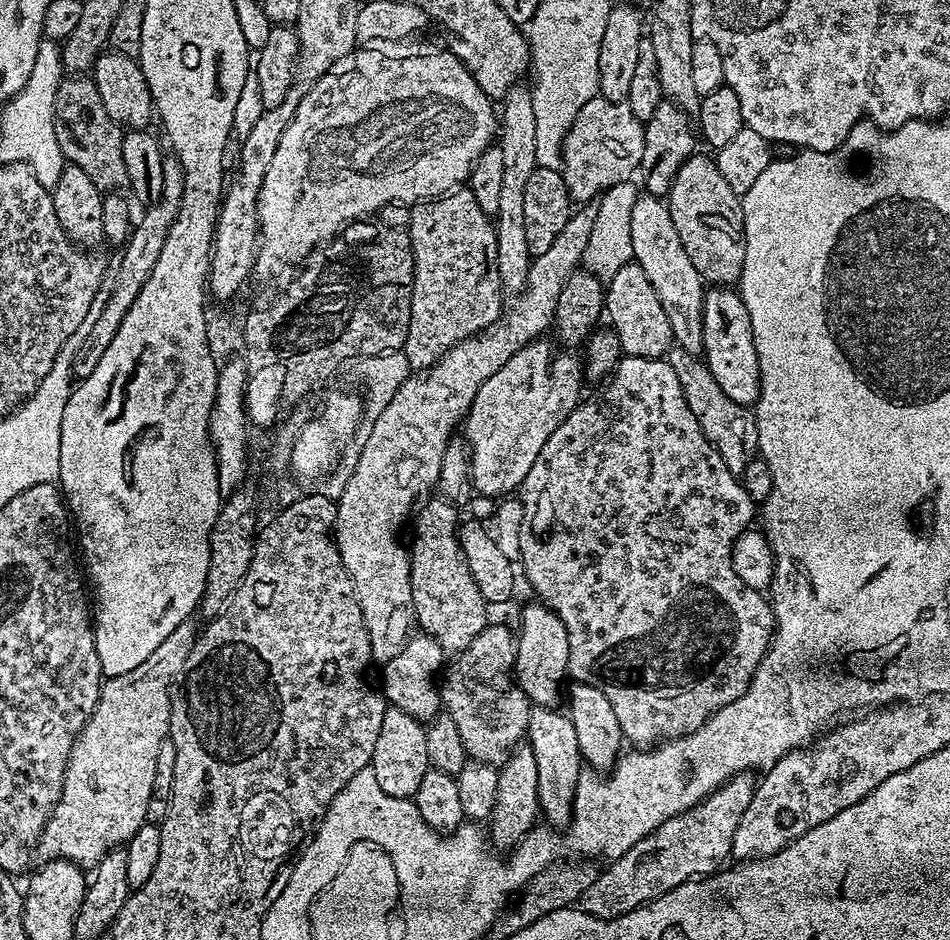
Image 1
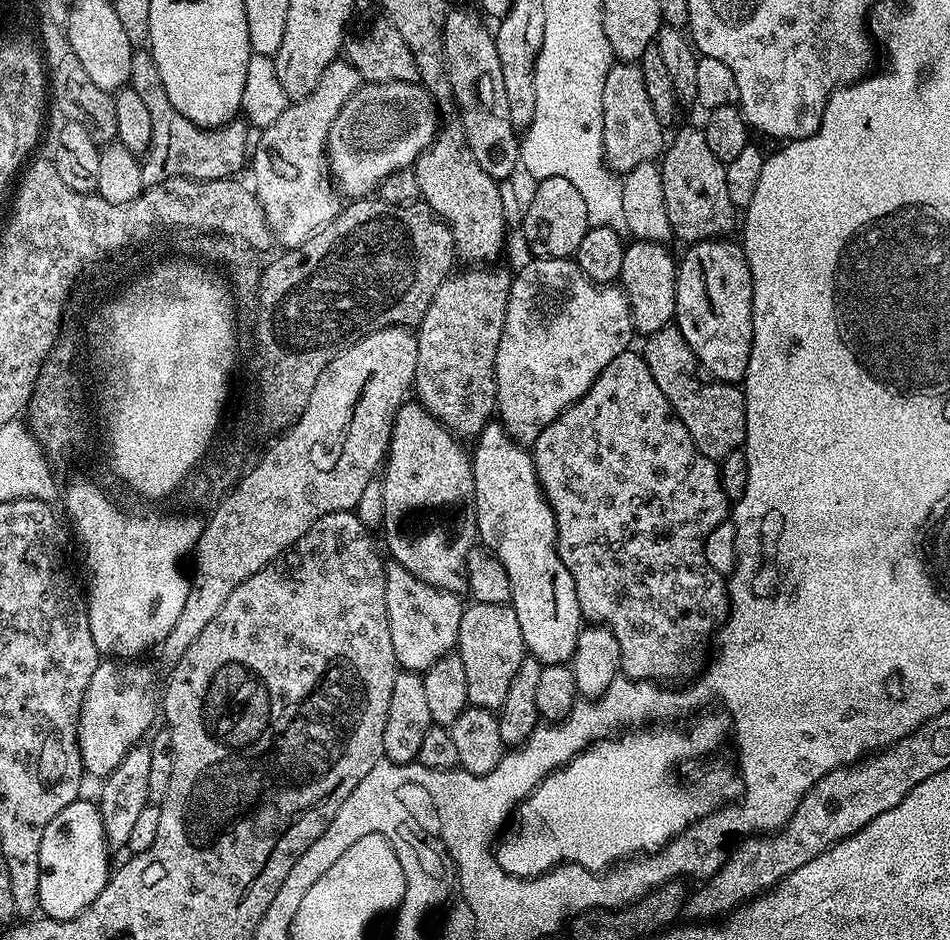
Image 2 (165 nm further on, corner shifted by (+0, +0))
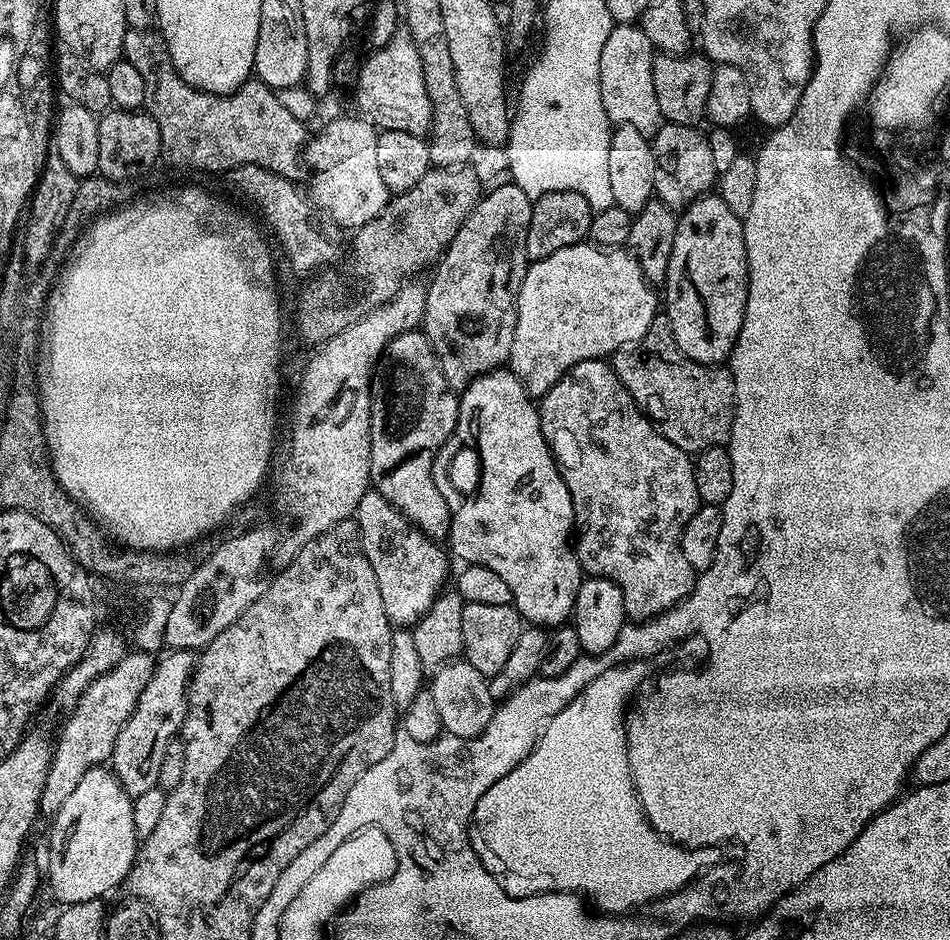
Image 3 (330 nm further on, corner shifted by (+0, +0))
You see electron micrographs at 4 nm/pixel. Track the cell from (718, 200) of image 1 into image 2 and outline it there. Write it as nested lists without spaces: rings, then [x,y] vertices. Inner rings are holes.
[[[699,127],[684,128],[662,153],[658,167],[662,174],[662,194],[666,198],[666,214],[670,214],[672,235],[685,245],[699,240],[715,240],[729,235],[732,223],[737,223],[738,210],[730,202],[726,190],[726,166],[714,158]]]

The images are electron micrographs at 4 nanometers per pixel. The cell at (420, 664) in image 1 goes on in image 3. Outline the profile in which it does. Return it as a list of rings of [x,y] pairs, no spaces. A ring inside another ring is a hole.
[[[369,490],[358,502],[354,523],[360,535],[360,545],[370,558],[370,566],[374,566],[374,574],[378,574],[378,590],[382,594],[382,607],[386,609],[386,618],[394,626],[414,626],[434,606],[437,596],[445,587],[444,579],[448,576],[448,560],[450,556],[447,551],[440,549],[441,545],[430,539],[424,532],[419,532],[409,520],[395,508],[381,492]]]

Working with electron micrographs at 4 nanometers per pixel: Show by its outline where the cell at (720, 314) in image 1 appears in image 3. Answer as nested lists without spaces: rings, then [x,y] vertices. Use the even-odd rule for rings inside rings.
[[[705,194],[679,213],[674,234],[674,250],[670,250],[668,277],[662,285],[662,304],[668,307],[666,319],[672,328],[674,342],[686,358],[699,364],[720,366],[731,357],[748,301],[748,259],[744,241],[744,221],[726,206],[719,194]]]

